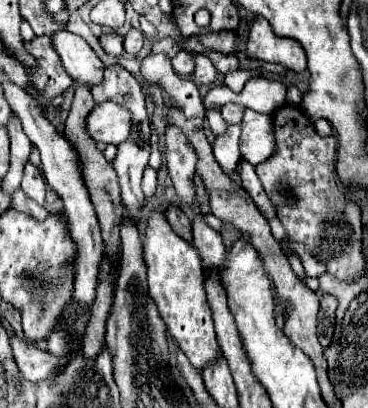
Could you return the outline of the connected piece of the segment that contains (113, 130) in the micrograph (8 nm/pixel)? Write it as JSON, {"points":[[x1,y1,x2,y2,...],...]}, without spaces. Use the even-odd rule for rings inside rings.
{"points":[[106,101,92,109,86,121,88,133,94,137,94,141,104,141,112,145,120,145,128,139,132,121,130,111,124,105]]}

